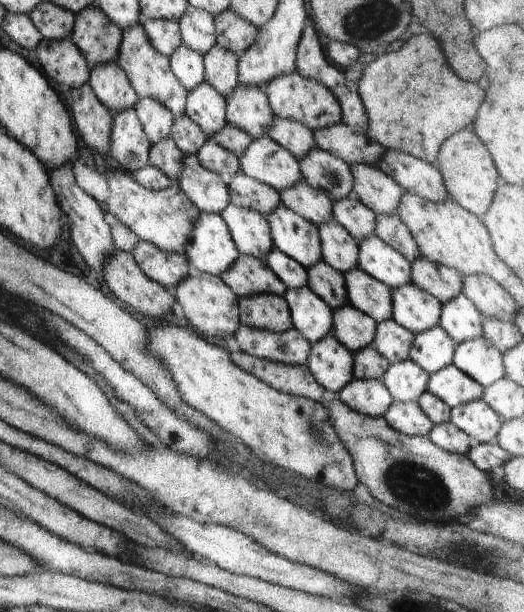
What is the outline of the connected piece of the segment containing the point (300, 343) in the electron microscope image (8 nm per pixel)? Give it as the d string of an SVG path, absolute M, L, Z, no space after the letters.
M240 324L234 339L244 353L293 366L306 365L311 348L311 343L294 326L278 333Z

